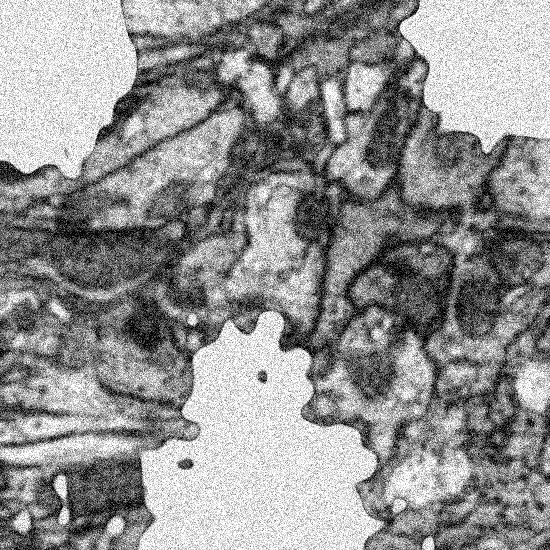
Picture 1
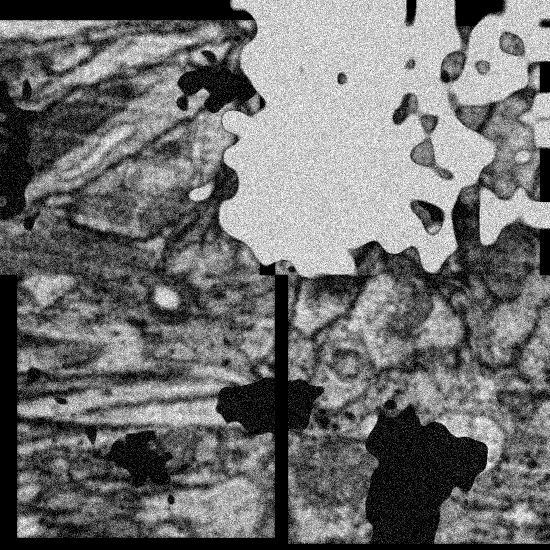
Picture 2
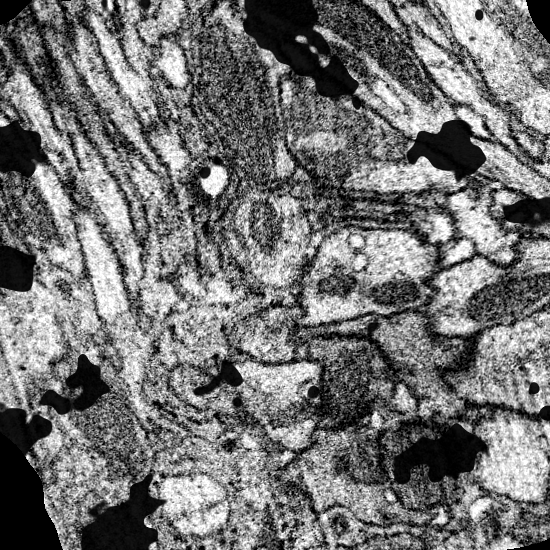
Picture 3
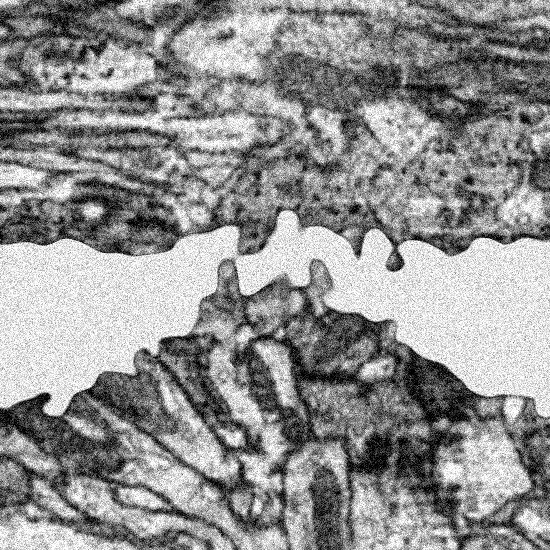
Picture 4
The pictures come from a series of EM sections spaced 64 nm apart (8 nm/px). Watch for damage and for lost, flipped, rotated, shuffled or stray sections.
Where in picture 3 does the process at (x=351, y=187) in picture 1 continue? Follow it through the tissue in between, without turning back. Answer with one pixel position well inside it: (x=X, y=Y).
(x=474, y=296)

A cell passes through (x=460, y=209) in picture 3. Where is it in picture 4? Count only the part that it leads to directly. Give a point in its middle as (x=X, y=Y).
(x=255, y=467)

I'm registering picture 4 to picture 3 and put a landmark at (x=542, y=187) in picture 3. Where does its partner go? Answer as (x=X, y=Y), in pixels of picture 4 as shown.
(x=238, y=530)

